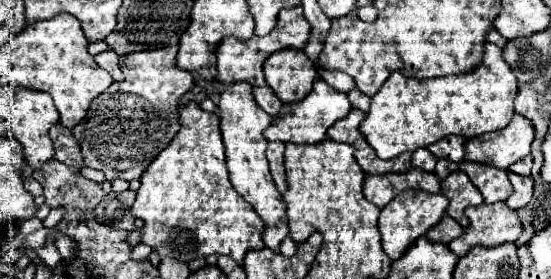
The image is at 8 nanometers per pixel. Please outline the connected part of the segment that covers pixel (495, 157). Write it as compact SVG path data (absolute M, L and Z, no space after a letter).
M515 114L503 130L495 130L491 134L481 134L479 138L467 140L465 160L483 162L507 170L513 162L529 154L533 138L535 136L531 122L521 114Z

